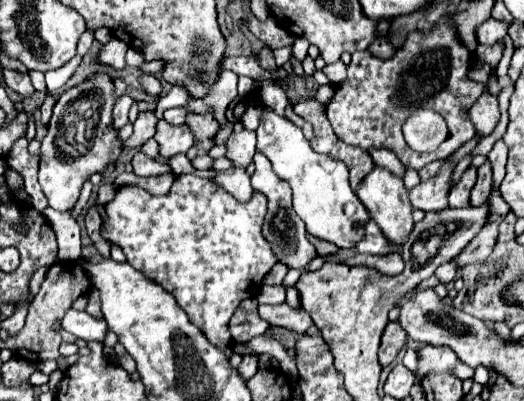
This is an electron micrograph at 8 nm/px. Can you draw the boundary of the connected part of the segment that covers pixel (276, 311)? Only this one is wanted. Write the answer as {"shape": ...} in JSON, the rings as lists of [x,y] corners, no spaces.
{"shape":[[[286,302],[276,306],[259,305],[258,313],[272,326],[282,326],[302,334],[312,326],[312,318],[302,308],[290,308]]]}

